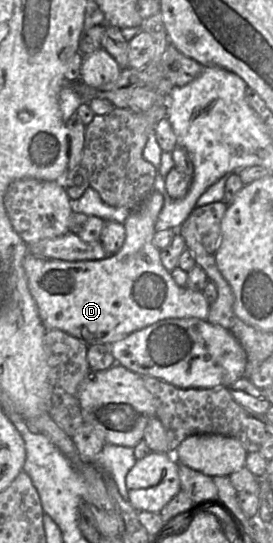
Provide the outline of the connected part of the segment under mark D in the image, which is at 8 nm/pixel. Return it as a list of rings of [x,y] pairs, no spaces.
[[[153,191],[126,219],[126,239],[120,251],[104,259],[64,261],[28,252],[23,267],[47,330],[62,330],[88,346],[111,345],[164,319],[207,319],[210,304],[203,292],[179,286],[164,268],[161,250],[153,243],[155,223],[163,205],[164,196]]]

